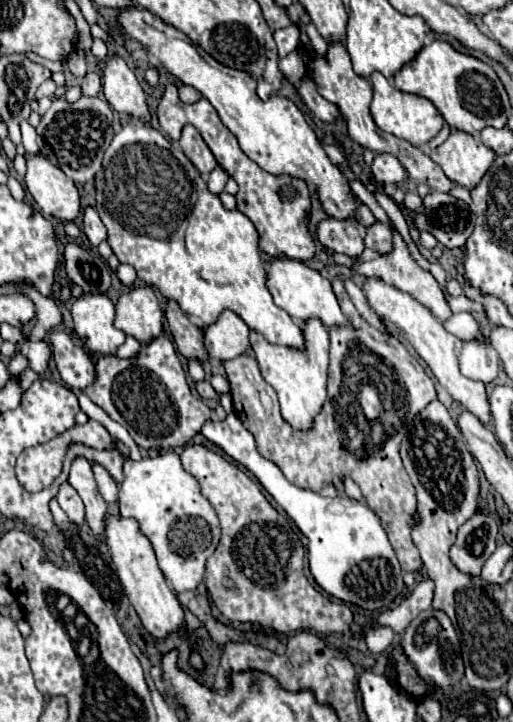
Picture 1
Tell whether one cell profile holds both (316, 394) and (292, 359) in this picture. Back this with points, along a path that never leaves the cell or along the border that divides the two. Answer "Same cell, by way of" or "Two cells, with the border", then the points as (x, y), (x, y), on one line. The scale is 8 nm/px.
Same cell, by way of (300, 378)

